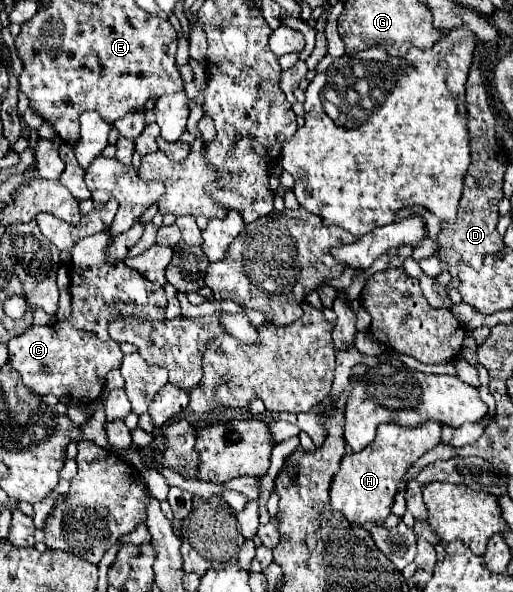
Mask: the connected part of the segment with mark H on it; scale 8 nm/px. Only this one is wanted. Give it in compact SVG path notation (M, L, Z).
M436 421L422 423L420 427L406 429L400 425L384 423L376 431L376 439L360 453L342 457L340 471L336 473L330 489L330 501L350 523L364 525L370 521L384 521L390 515L390 507L398 493L398 485L408 467L420 459L426 451L440 443L442 425Z

